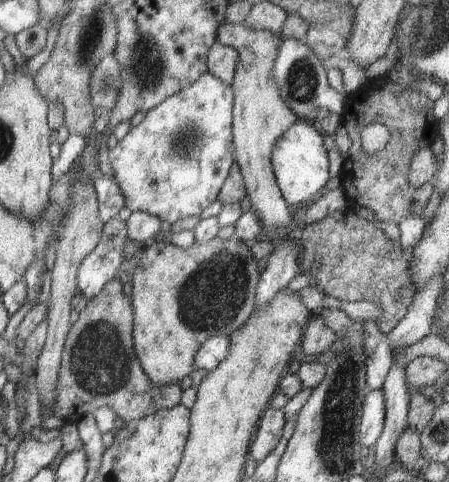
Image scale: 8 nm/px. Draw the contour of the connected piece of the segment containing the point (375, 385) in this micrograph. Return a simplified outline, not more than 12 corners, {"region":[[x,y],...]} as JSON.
{"region":[[374,320],[364,322],[367,386],[382,390],[394,353]]}

